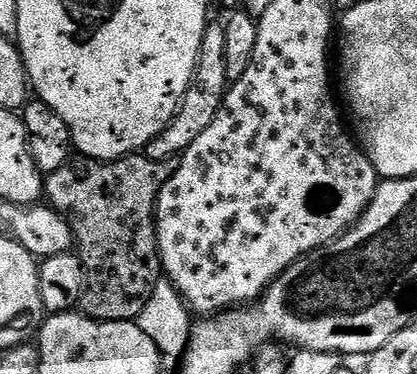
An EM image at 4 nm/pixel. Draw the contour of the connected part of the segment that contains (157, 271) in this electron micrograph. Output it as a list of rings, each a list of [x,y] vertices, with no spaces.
[[[136,153],[134,155],[126,155],[123,159],[109,160],[73,157],[65,165],[61,165],[61,169],[57,169],[53,174],[46,176],[46,202],[71,227],[74,242],[77,244],[77,254],[83,260],[83,269],[86,272],[85,286],[83,288],[83,296],[79,299],[78,310],[86,315],[87,318],[96,319],[102,323],[130,323],[138,320],[141,309],[145,309],[145,305],[149,305],[149,297],[153,297],[153,289],[157,289],[157,285],[163,275],[163,262],[159,260],[159,238],[155,232],[155,206],[161,189],[167,183],[168,174],[169,167],[167,163],[158,163],[147,158],[146,154]]]

